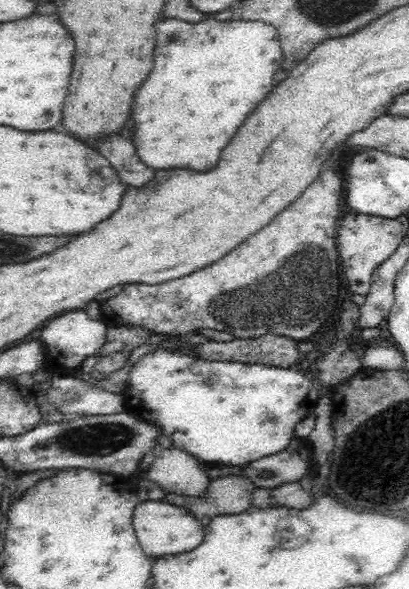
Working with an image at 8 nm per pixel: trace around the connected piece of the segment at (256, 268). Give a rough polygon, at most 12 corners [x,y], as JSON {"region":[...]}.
{"region":[[341,178],[227,256],[126,283],[104,322],[307,340],[351,299]]}

